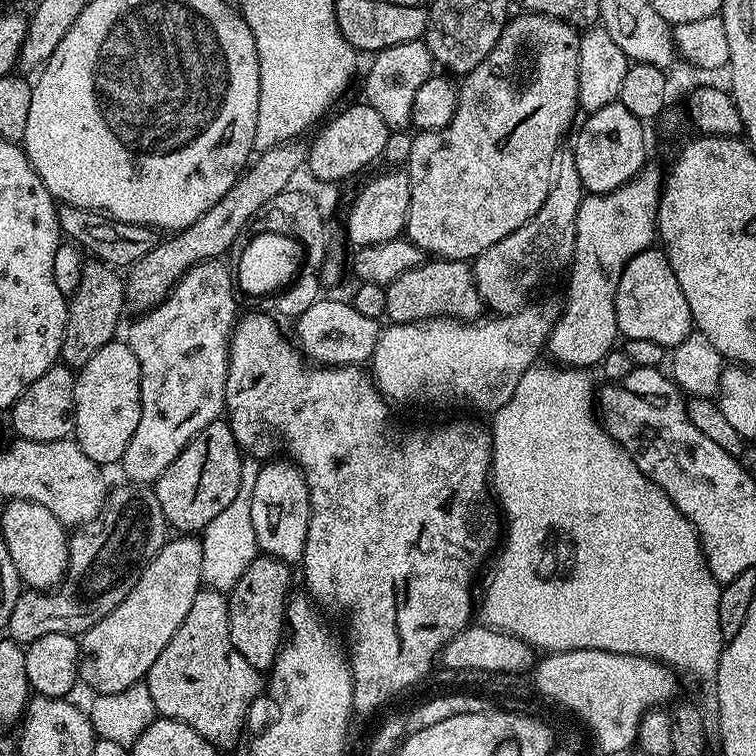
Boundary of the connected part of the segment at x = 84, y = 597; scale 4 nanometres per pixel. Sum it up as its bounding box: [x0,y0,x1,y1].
[6,483,170,646]

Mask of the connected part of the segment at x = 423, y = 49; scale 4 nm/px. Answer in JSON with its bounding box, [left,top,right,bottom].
[363,40,434,130]

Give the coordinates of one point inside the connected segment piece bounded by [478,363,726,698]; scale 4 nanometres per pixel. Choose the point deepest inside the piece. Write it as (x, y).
(596, 557)

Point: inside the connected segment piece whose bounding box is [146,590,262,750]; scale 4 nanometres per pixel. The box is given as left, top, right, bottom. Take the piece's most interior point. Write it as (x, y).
(200, 680)

